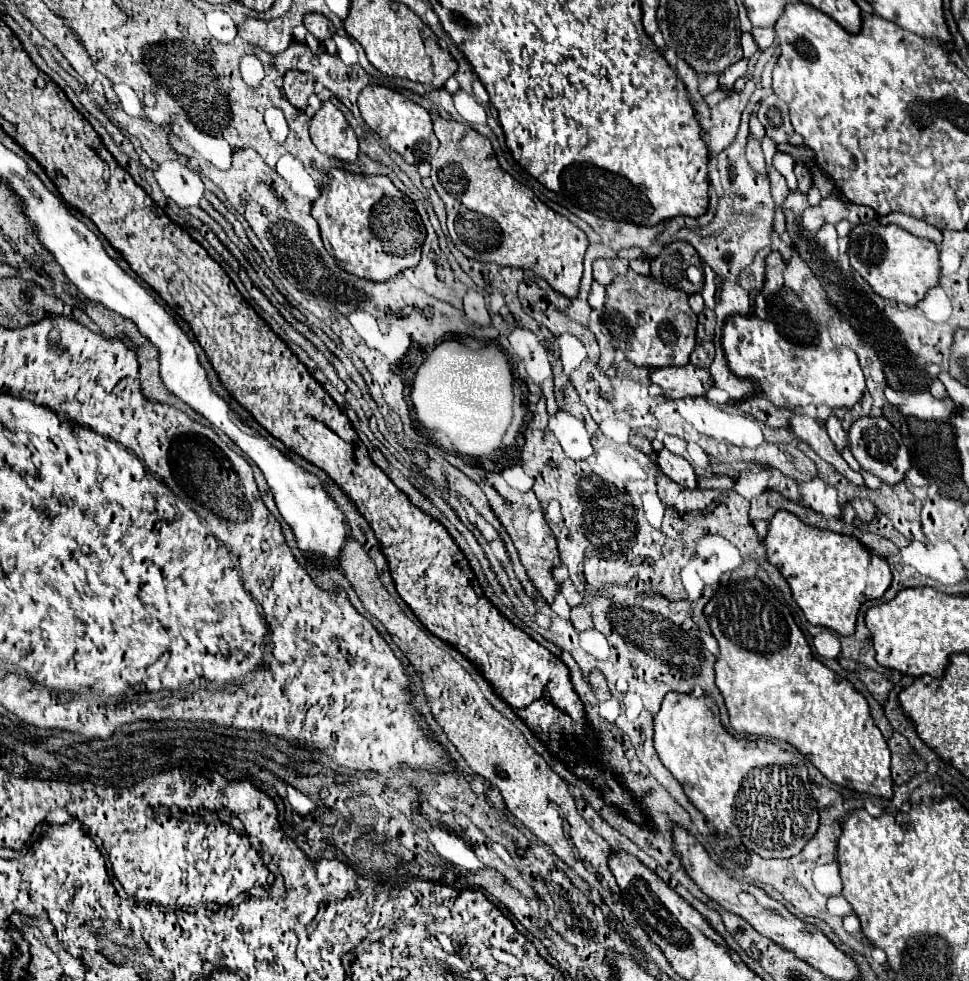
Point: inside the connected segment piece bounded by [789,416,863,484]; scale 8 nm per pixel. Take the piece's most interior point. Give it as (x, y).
(808, 430)

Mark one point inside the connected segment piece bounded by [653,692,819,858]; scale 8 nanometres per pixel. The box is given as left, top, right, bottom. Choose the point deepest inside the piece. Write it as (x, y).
(752, 789)

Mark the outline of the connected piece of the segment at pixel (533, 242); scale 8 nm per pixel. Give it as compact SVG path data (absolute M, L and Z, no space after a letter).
M433 120L439 148L431 162L431 180L447 208L447 228L455 246L479 262L495 262L521 270L533 270L567 298L579 294L587 236L565 216L545 206L527 186L507 174L491 148L491 142L471 126L455 120Z

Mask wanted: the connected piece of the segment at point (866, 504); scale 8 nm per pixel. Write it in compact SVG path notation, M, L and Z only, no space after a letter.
M853 500L851 504L857 512L857 518L861 518L863 522L871 522L875 516L875 504L871 504L871 500Z

